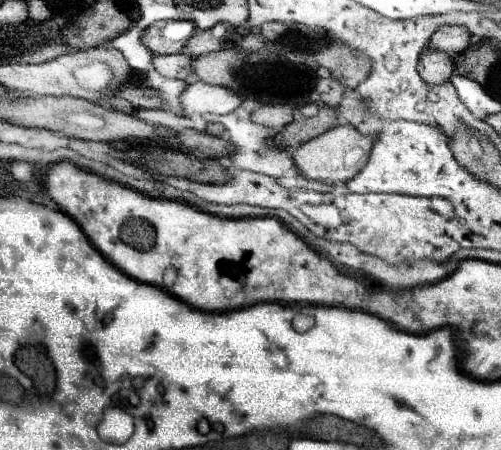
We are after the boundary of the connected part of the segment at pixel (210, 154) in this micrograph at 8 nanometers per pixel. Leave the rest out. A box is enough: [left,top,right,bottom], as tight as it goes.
[179,130,235,158]

